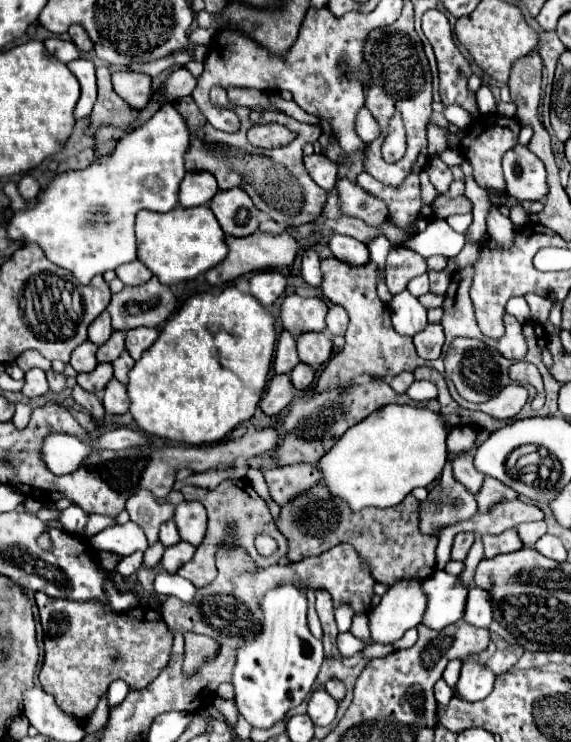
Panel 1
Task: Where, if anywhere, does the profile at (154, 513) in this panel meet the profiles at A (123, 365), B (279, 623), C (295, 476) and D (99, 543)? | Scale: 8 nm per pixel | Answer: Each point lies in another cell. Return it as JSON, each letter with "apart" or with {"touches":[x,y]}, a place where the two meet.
{"A":"apart","B":"apart","C":"apart","D":{"touches":[141,529]}}

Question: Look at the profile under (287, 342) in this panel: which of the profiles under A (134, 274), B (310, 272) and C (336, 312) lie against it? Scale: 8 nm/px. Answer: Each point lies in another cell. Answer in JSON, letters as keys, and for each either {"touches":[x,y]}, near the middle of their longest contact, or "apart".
{"A":"apart","B":"apart","C":"apart"}

